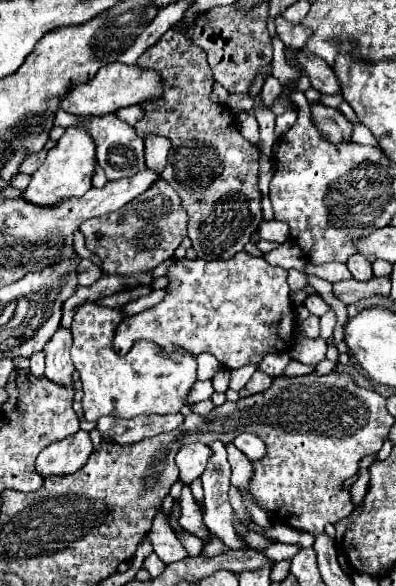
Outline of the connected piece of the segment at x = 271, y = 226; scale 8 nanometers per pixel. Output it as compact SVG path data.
M265 220L259 228L259 238L265 240L275 240L275 242L285 242L289 238L289 226L279 220Z

